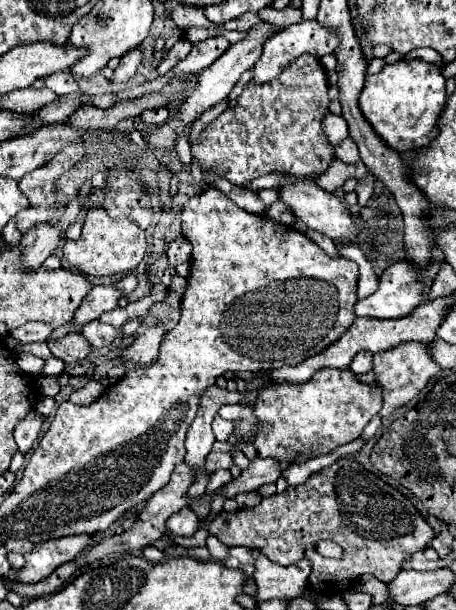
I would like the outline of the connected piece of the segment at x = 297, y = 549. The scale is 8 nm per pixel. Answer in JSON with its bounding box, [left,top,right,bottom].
[199,458,435,594]

